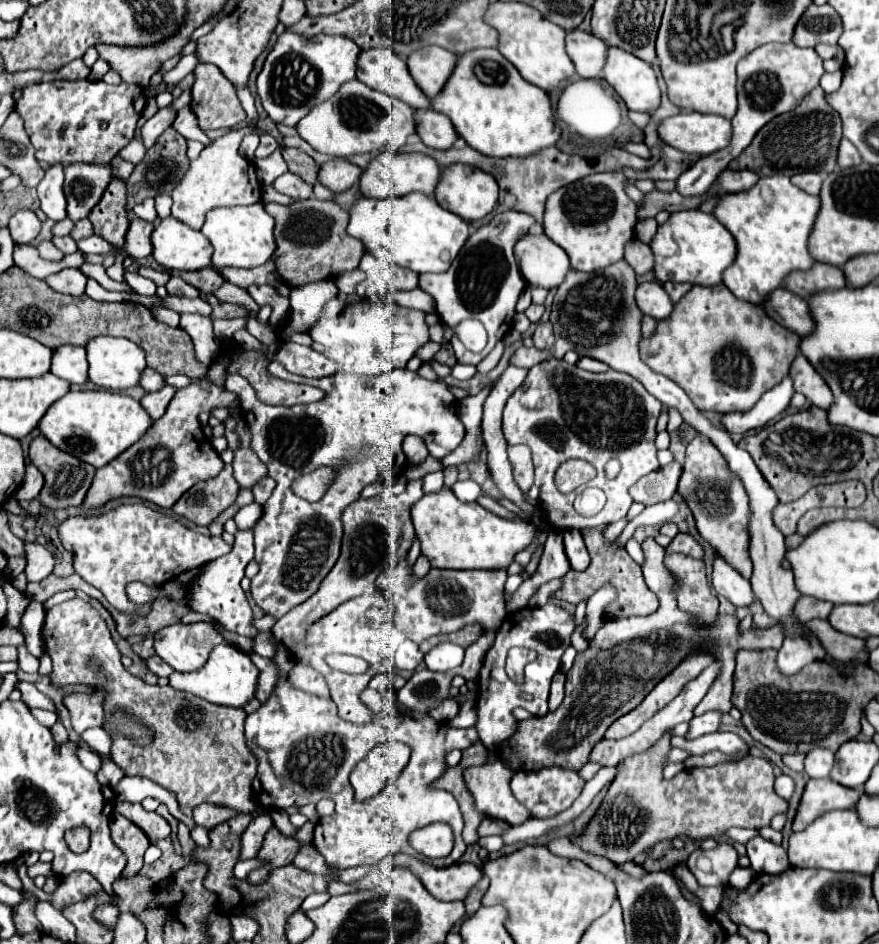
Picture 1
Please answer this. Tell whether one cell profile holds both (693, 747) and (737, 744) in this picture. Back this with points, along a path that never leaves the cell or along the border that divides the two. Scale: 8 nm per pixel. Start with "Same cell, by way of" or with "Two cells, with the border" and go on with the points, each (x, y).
Same cell, by way of (715, 741)

